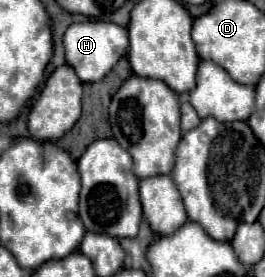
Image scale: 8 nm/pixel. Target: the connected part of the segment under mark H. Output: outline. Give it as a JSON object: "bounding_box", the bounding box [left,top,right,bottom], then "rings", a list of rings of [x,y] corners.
{"bounding_box":[63,21,127,81],"rings":[[[107,21],[73,23],[63,35],[65,59],[77,71],[77,77],[81,81],[101,81],[113,69],[113,65],[127,53],[127,45],[127,29]]]}

